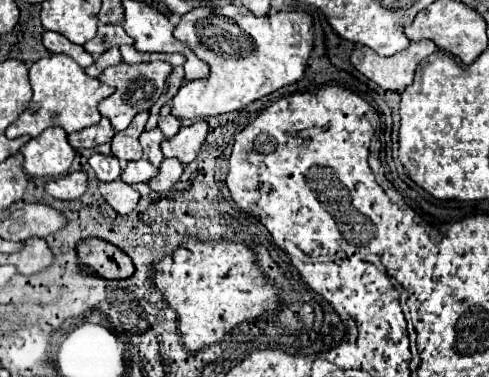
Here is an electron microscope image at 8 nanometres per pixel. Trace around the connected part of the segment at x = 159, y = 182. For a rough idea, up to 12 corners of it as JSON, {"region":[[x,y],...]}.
{"region":[[164,159],[150,187],[166,193],[180,179],[182,165]]}

